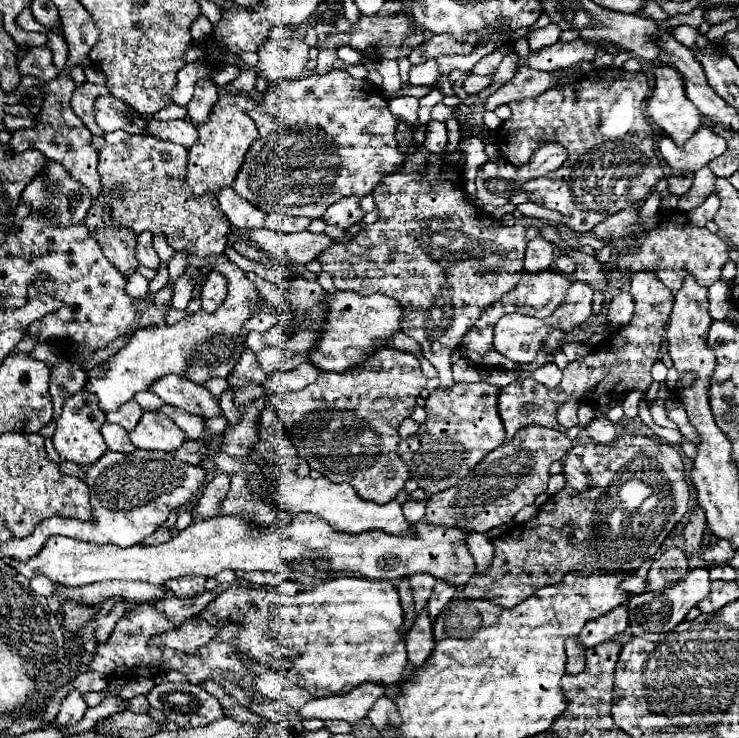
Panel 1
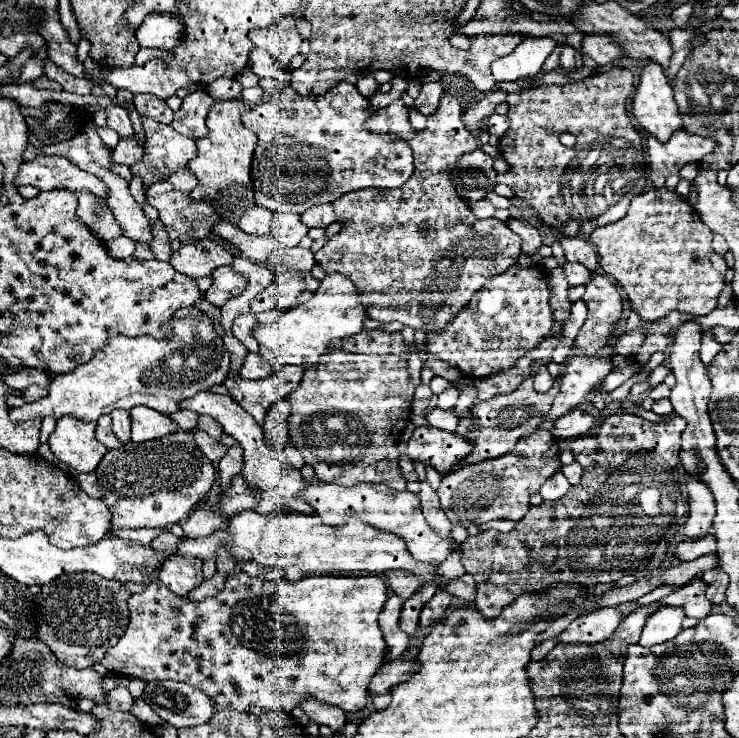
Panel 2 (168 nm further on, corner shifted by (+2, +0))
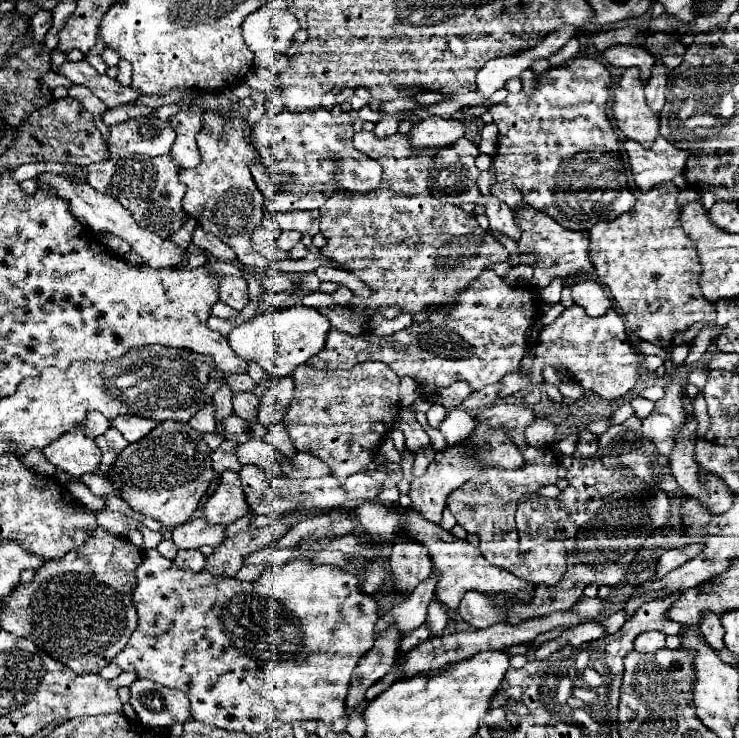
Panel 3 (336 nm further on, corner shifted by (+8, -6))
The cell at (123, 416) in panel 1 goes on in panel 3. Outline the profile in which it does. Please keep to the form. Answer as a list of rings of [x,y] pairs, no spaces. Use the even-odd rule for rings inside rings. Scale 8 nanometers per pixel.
[[[110,427],[106,433],[96,437],[96,443],[102,449],[102,461],[98,465],[98,473],[108,475],[114,461],[116,461],[116,457],[128,447],[128,441],[122,437],[122,433],[118,433],[116,429]]]

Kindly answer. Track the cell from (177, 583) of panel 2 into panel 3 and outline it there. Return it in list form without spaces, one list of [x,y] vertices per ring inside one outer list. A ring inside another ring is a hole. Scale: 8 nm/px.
[[[180,549],[174,563],[188,571],[200,571],[206,565],[206,557],[198,549]]]

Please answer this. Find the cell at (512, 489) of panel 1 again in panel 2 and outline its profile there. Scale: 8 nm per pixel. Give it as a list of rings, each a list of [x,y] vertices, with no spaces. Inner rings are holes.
[[[540,429],[532,435],[526,435],[526,439],[520,439],[512,455],[502,455],[502,459],[488,459],[486,463],[454,467],[450,475],[442,477],[442,483],[438,487],[442,509],[450,519],[456,519],[452,523],[462,525],[480,525],[492,519],[520,521],[530,507],[530,495],[536,493],[542,483],[556,473],[558,455],[560,447],[554,435],[548,429]],[[470,511],[476,511],[480,517],[464,517],[464,513]]]

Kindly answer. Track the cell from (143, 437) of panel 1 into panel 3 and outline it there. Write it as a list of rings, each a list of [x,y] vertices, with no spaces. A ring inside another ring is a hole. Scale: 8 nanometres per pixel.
[[[120,415],[116,419],[110,421],[114,429],[118,429],[124,439],[128,439],[130,443],[142,439],[144,435],[148,435],[154,427],[156,427],[156,421],[152,419],[144,419],[144,417],[134,417],[134,415]]]

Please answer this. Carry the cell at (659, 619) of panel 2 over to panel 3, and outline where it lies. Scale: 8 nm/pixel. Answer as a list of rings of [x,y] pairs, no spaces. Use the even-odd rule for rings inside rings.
[[[646,631],[646,633],[640,633],[636,637],[634,649],[640,651],[640,653],[654,653],[654,651],[664,647],[664,641],[666,641],[664,633],[660,633],[660,631]]]

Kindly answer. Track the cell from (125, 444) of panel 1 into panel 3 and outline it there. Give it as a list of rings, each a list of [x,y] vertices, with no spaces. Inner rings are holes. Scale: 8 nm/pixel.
[[[88,413],[86,421],[84,421],[84,435],[90,437],[90,439],[96,439],[98,435],[102,435],[104,431],[110,429],[110,421],[102,415],[102,413]]]

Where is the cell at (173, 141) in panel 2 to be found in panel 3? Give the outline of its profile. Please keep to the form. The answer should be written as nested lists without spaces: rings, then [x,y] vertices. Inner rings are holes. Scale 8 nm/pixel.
[[[170,155],[128,157],[124,163],[116,163],[112,177],[112,197],[120,201],[120,205],[124,205],[132,217],[144,225],[144,229],[152,229],[152,233],[156,231],[156,235],[162,239],[170,239],[170,235],[176,233],[184,223],[186,213],[180,207],[184,193],[186,189],[178,179],[178,169]]]

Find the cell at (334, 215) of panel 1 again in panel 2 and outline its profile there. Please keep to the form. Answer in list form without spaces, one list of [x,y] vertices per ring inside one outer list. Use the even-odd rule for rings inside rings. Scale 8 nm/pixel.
[[[322,205],[322,207],[312,207],[302,215],[302,223],[308,227],[328,227],[332,225],[334,219],[334,209],[332,205]]]

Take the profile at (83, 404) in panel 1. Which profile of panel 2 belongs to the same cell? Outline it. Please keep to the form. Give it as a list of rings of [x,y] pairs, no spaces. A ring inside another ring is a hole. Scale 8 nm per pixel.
[[[70,415],[58,419],[56,429],[54,429],[54,433],[50,435],[50,439],[48,439],[52,453],[54,453],[60,461],[64,461],[66,465],[70,465],[72,469],[76,469],[76,471],[80,471],[80,473],[90,473],[90,471],[94,471],[94,469],[98,467],[98,463],[102,461],[104,453],[108,451],[108,449],[96,439],[94,427],[96,427],[96,423],[82,423],[82,421],[74,419],[74,417],[70,417]]]

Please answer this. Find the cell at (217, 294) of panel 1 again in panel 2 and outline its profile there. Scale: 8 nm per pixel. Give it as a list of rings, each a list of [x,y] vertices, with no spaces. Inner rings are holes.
[[[218,267],[212,273],[212,285],[210,289],[204,293],[206,301],[222,307],[230,297],[238,295],[242,289],[246,287],[246,277],[238,275],[232,271],[232,267]]]

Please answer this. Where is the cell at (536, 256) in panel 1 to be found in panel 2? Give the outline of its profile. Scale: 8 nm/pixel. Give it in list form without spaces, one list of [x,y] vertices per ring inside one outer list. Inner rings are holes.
[[[510,217],[506,223],[508,223],[508,227],[510,227],[516,235],[520,235],[520,239],[522,239],[522,251],[524,251],[524,253],[532,255],[532,253],[536,253],[536,251],[542,247],[542,235],[540,235],[540,231],[538,231],[534,225],[530,225],[528,221],[512,219],[512,217]]]

